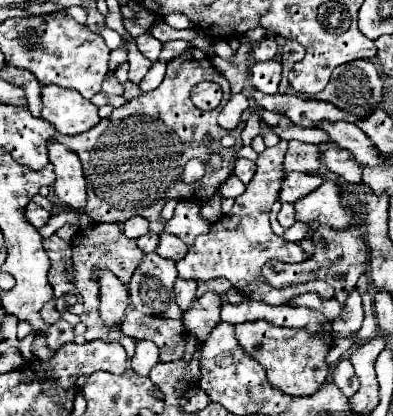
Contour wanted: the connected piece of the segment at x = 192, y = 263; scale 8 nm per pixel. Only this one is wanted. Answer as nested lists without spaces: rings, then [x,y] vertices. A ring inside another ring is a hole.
[[[280,140],[274,148],[266,148],[258,156],[258,160],[256,160],[258,170],[256,170],[254,178],[250,180],[250,184],[246,186],[244,194],[236,198],[234,208],[228,214],[224,214],[220,222],[212,224],[208,234],[198,236],[194,246],[188,250],[188,254],[176,262],[180,278],[212,280],[212,278],[222,276],[222,278],[230,280],[232,286],[236,290],[240,290],[242,294],[246,294],[250,300],[266,302],[270,306],[286,306],[288,300],[292,300],[292,296],[298,296],[304,292],[318,292],[318,296],[324,300],[330,300],[334,296],[332,286],[328,286],[326,282],[308,282],[308,284],[302,284],[296,288],[276,290],[262,278],[262,272],[260,272],[264,262],[268,262],[270,258],[276,258],[280,262],[304,262],[306,260],[306,254],[302,252],[302,248],[294,242],[286,242],[284,238],[276,236],[268,222],[270,206],[278,200],[280,182],[284,176],[282,160],[284,160],[286,148],[288,148],[288,142]]]

